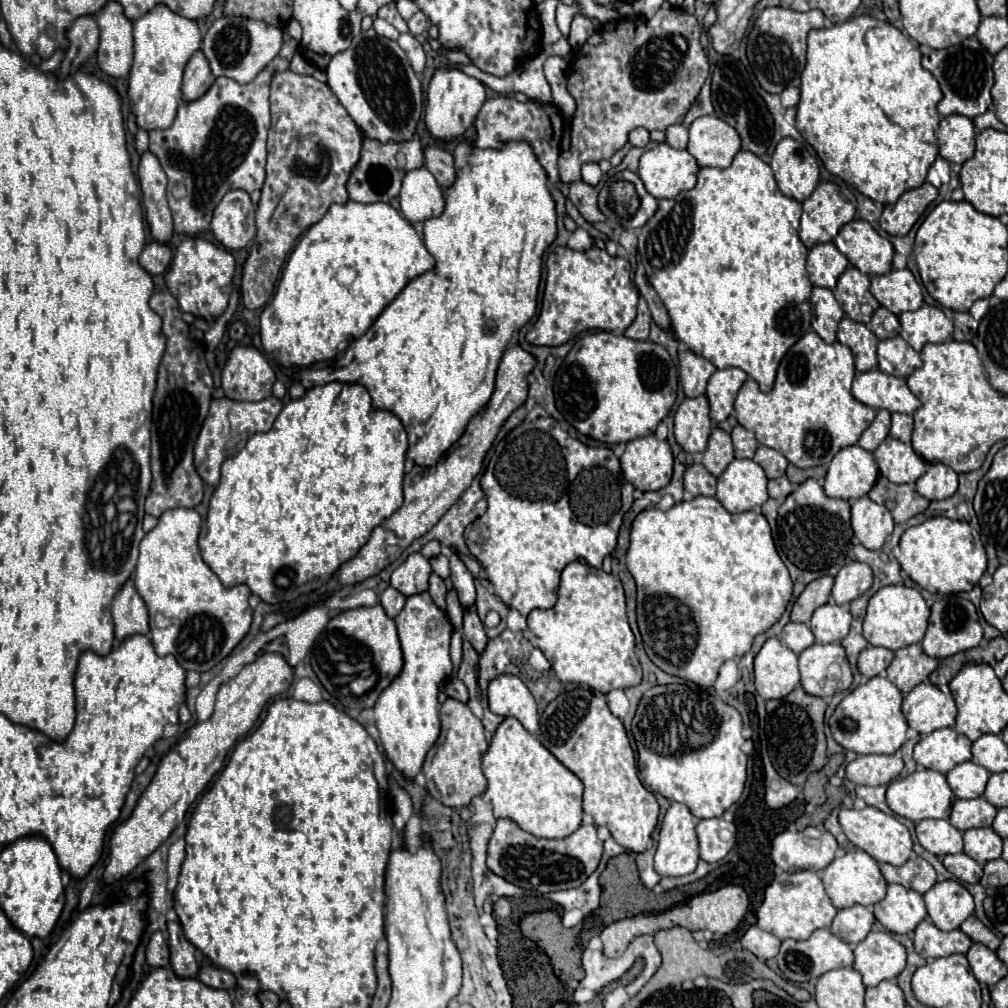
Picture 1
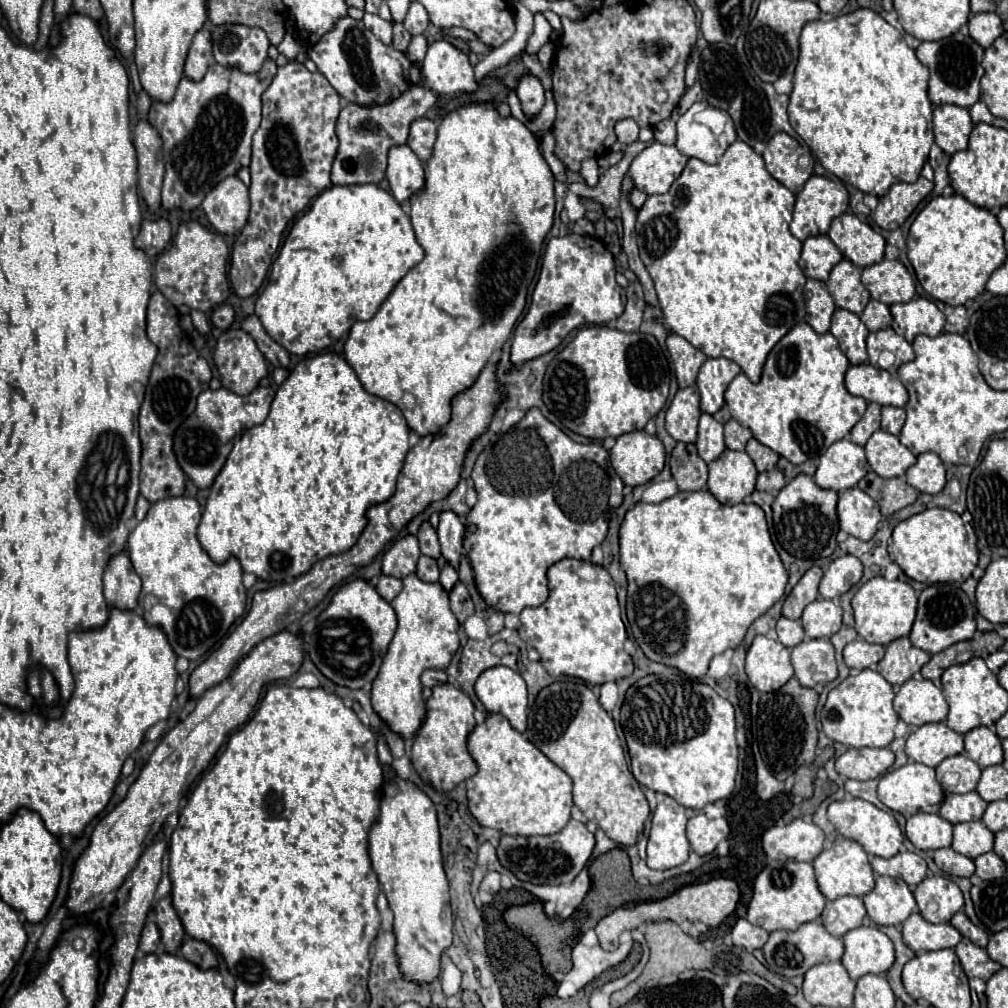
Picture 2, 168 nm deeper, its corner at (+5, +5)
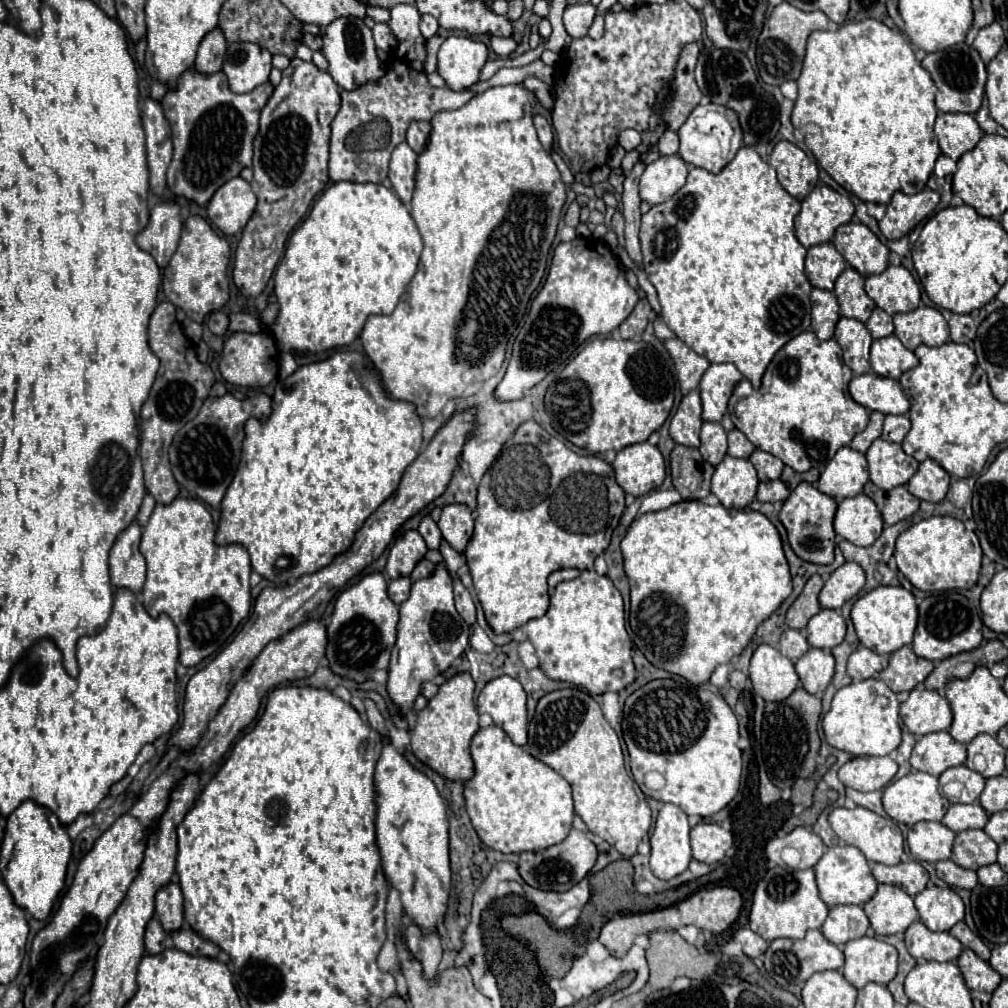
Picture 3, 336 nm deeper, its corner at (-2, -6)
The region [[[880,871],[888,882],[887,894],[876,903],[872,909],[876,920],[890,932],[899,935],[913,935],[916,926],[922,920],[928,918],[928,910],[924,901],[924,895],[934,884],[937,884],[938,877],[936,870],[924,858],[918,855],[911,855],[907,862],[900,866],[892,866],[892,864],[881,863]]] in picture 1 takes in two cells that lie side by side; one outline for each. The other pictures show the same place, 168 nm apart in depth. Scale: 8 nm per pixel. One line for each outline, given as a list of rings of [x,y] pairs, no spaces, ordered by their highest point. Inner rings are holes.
[[[915,854],[911,855],[908,861],[900,866],[881,863],[880,871],[889,885],[900,884],[906,888],[912,888],[922,895],[926,894],[938,881],[933,866]]]
[[[890,884],[887,894],[872,909],[876,920],[890,932],[913,935],[916,926],[928,918],[924,895],[900,884]]]

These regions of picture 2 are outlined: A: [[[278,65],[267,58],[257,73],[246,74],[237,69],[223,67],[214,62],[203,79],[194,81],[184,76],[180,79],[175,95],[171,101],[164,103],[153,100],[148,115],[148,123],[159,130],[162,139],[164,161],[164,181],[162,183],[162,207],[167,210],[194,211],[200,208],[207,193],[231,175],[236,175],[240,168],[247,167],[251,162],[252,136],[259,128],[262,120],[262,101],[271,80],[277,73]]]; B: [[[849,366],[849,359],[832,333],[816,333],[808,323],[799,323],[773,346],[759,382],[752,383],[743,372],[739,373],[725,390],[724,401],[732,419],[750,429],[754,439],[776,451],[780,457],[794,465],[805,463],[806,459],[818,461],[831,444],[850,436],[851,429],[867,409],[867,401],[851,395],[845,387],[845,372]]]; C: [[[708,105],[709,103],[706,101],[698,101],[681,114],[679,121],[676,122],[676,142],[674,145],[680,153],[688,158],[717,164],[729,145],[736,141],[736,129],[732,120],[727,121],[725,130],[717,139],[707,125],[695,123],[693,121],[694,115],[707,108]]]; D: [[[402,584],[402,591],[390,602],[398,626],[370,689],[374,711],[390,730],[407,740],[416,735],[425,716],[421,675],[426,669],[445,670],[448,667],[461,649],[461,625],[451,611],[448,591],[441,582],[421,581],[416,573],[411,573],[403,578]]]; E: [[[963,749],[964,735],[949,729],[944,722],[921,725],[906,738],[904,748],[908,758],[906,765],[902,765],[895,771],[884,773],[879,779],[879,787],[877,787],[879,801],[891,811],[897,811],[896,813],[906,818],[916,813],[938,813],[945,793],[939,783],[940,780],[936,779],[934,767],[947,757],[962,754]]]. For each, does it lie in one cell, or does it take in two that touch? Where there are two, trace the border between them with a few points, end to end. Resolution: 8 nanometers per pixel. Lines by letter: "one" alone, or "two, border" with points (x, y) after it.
A: one
B: one
C: one
D: one
E: two, border (908, 760), (912, 759), (916, 762), (922, 762), (933, 768)

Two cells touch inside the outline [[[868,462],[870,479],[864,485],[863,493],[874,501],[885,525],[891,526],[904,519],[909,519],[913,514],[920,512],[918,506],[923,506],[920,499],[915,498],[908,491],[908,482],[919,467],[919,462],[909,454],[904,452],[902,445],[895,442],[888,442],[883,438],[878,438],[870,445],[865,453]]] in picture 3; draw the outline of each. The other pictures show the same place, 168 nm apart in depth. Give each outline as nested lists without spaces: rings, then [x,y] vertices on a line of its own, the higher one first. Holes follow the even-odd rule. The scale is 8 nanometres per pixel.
[[[878,438],[865,453],[869,481],[882,490],[908,485],[919,467],[919,462],[904,452],[902,445]]]
[[[868,481],[864,485],[863,493],[867,498],[874,501],[878,510],[882,513],[885,525],[888,526],[909,519],[913,514],[920,512],[918,506],[923,506],[920,499],[910,494],[907,485],[882,490],[872,481]]]

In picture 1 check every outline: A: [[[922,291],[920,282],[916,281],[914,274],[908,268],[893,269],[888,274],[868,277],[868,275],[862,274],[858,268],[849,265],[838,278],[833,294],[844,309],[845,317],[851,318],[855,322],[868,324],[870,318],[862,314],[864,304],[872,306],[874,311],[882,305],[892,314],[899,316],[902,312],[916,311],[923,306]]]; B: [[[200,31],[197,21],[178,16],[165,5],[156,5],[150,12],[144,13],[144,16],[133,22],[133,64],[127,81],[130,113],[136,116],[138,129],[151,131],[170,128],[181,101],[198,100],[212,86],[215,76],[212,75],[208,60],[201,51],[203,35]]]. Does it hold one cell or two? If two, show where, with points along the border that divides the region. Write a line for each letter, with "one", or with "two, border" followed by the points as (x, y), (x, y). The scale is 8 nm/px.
A: two, border (871, 277), (869, 291), (881, 304)
B: two, border (200, 49), (185, 64), (180, 84), (181, 100)

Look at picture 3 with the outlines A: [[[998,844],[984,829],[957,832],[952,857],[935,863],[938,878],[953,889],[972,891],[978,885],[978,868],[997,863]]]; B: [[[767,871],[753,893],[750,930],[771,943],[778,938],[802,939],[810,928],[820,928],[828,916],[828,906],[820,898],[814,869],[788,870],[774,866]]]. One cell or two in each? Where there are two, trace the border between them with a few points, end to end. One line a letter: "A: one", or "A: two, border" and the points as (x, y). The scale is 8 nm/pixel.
A: two, border (951, 858), (960, 866), (976, 871)
B: one

